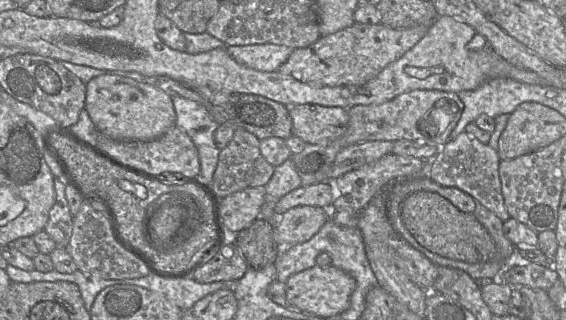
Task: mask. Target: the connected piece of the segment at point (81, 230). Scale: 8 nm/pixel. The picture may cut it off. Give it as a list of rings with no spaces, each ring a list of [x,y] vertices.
[[[83,198],[79,211],[73,216],[72,234],[65,248],[77,270],[89,279],[124,280],[147,276],[146,265],[131,251],[121,246],[114,238],[108,211],[98,211]]]

